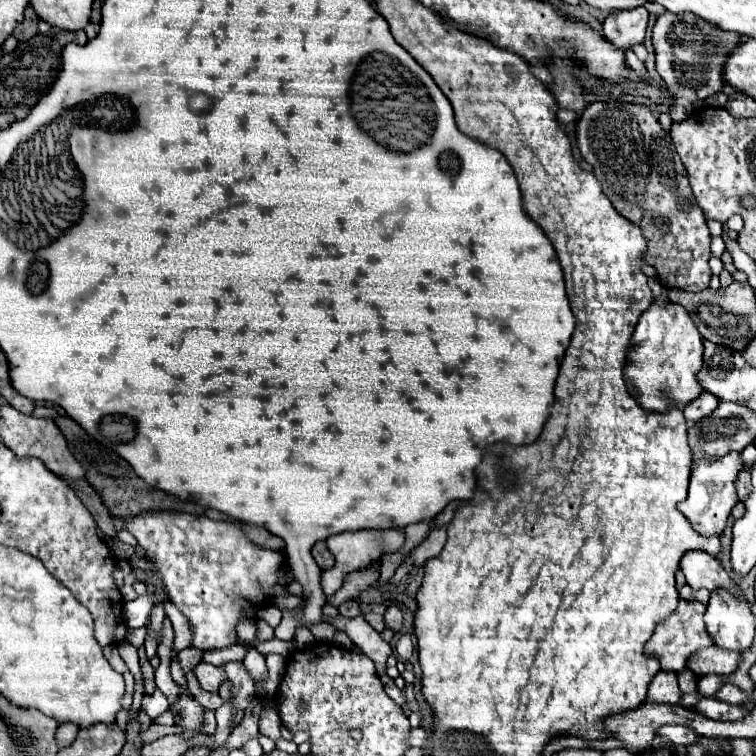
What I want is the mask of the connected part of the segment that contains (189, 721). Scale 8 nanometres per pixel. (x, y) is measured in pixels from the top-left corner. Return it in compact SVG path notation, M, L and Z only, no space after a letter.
M178 685L178 691L180 691L178 699L170 707L170 711L174 715L174 725L180 727L180 731L176 735L184 741L202 737L204 735L202 727L204 727L206 709L190 693L186 693L184 687Z

